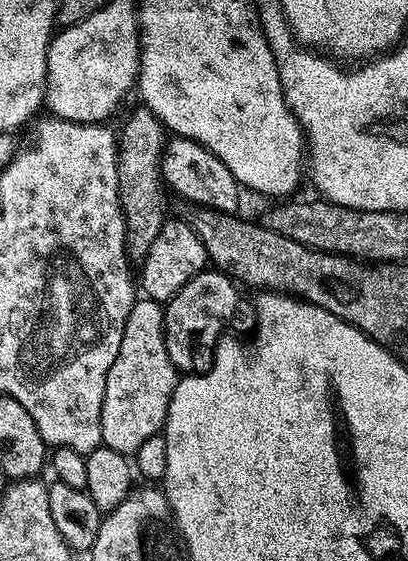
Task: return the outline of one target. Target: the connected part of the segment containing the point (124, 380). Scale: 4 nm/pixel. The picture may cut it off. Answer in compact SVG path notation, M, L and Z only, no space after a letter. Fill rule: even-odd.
M135 299L128 322L124 322L120 354L116 354L116 362L112 362L112 370L108 370L108 382L104 386L104 406L100 418L102 443L127 458L133 457L147 438L163 431L170 399L180 379L174 363L168 358L163 311L159 301Z

